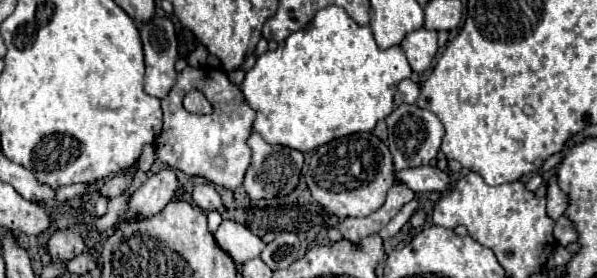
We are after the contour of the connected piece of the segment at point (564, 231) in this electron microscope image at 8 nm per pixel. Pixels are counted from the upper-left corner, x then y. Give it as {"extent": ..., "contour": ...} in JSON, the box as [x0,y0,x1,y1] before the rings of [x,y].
{"extent":[553,215,579,247],"contour":[[[561,215],[561,217],[557,219],[553,235],[555,235],[555,239],[557,239],[563,247],[567,247],[569,243],[575,243],[575,241],[579,239],[579,233],[577,233],[573,221],[569,221],[569,217],[565,217],[565,215]]]}

